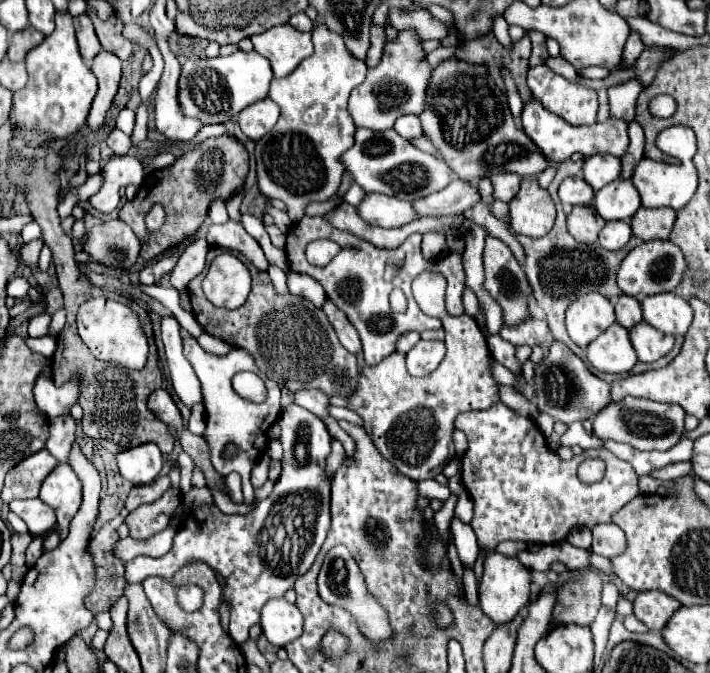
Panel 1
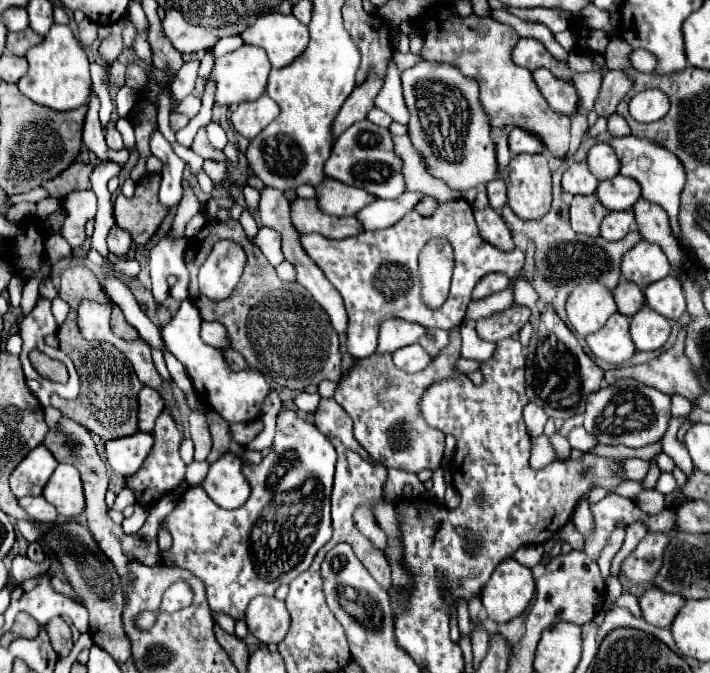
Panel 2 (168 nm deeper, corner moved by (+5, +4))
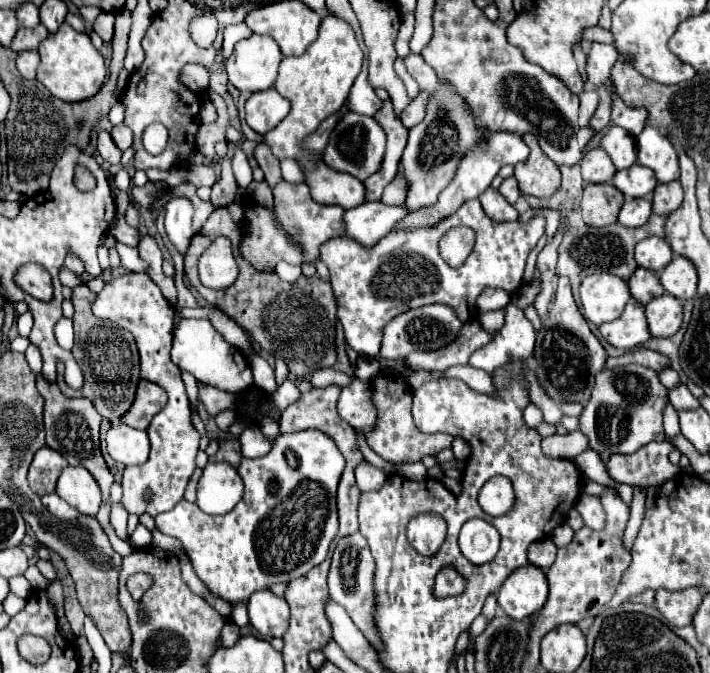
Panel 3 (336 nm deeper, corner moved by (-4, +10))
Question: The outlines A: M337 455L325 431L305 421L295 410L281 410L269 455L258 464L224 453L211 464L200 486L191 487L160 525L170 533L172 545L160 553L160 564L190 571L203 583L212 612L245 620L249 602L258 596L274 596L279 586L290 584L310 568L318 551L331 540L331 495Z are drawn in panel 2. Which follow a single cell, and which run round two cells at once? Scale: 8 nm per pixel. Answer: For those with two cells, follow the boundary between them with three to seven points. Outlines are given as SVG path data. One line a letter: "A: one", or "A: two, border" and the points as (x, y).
A: two, border (243, 461), (241, 472), (249, 494), (236, 508), (226, 509), (214, 504), (199, 486)

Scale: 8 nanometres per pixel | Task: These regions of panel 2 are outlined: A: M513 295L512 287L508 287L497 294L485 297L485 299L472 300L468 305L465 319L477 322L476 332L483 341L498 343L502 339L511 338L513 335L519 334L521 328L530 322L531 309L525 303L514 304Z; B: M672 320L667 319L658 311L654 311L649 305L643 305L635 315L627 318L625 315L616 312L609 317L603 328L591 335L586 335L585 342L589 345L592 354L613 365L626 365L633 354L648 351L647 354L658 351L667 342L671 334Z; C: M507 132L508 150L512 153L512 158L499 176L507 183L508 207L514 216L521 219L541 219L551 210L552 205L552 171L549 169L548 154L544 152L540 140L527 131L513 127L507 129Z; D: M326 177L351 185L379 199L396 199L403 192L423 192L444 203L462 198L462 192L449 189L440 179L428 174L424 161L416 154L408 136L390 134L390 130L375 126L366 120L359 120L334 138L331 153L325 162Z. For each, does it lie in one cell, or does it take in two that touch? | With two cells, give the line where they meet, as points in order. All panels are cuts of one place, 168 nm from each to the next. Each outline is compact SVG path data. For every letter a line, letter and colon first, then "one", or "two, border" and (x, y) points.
A: two, border (514, 304), (501, 312), (479, 318), (476, 321)
B: two, border (630, 318), (630, 339), (637, 352)
C: two, border (543, 152), (523, 152), (512, 156)
D: two, border (391, 134), (393, 152), (401, 164), (404, 191)

